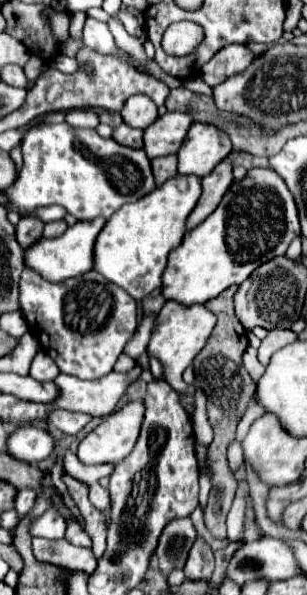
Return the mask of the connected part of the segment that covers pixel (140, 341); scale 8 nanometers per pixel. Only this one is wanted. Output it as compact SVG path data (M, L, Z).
M144 313L140 323L138 323L138 327L136 327L134 337L124 347L124 353L130 355L132 359L136 359L138 355L142 355L146 351L148 341L150 341L150 333L154 329L154 319L156 319L156 313Z

